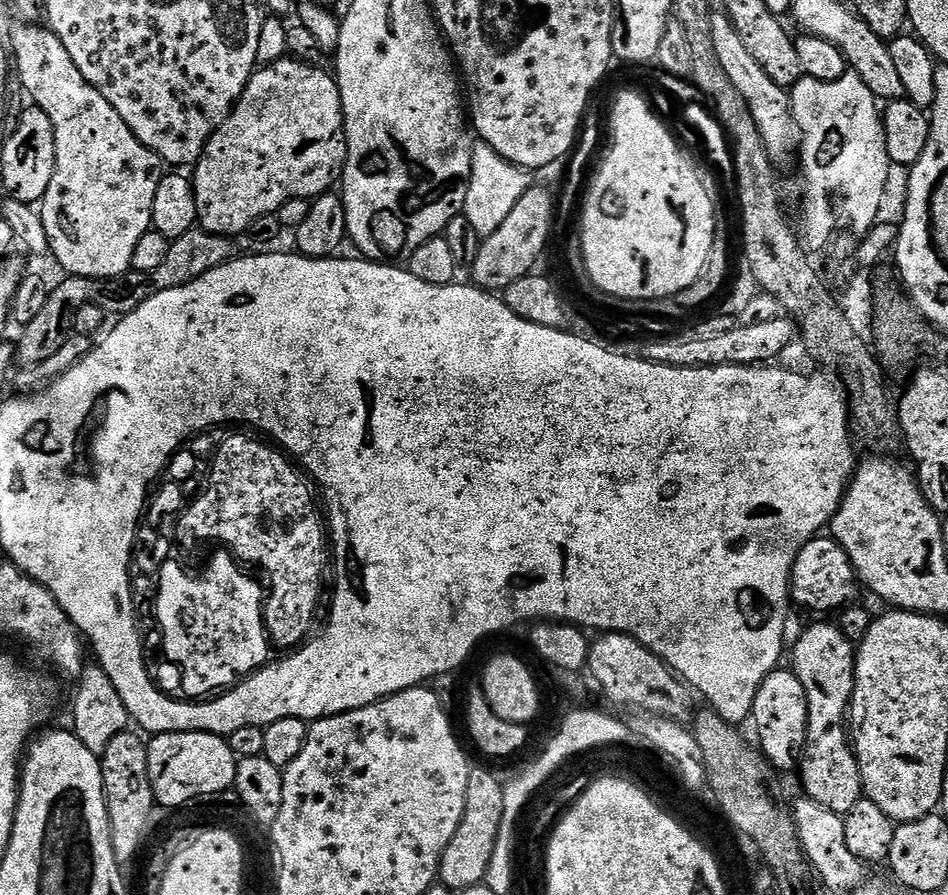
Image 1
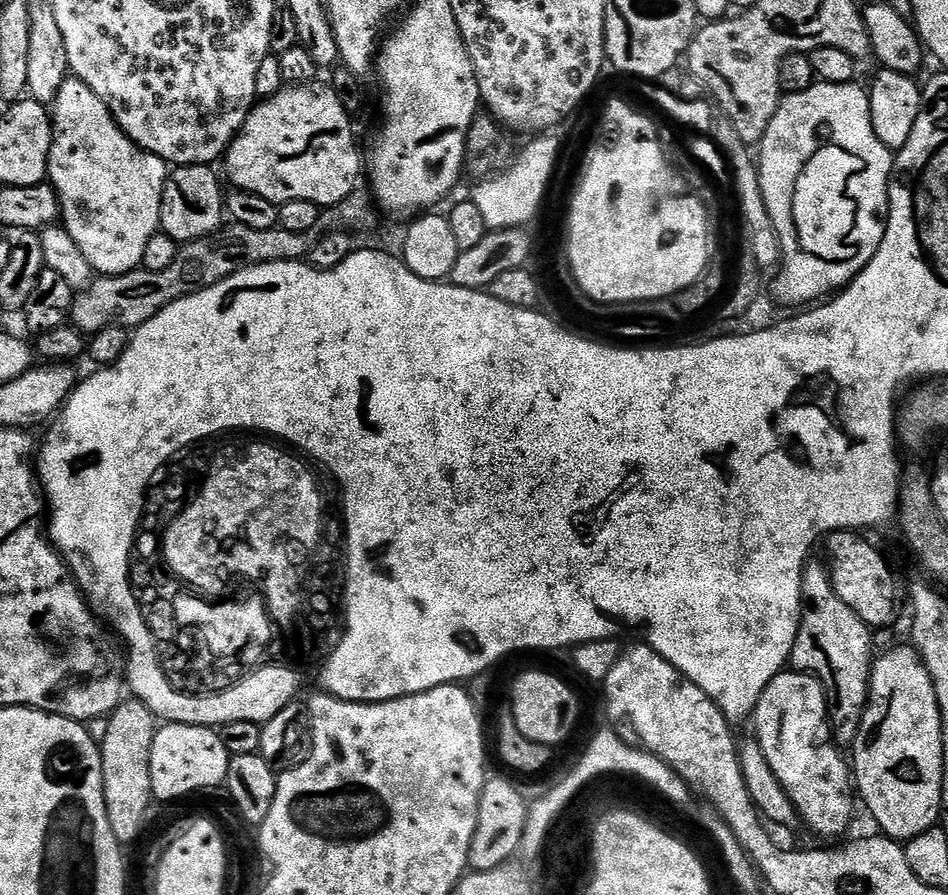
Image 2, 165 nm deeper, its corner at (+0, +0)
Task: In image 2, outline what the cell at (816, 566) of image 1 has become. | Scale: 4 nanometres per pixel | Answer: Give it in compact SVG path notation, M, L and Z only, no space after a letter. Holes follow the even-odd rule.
M860 532L832 533L826 540L826 545L828 544L826 563L828 571L832 574L832 585L838 598L842 598L842 602L846 602L846 606L850 606L850 610L854 610L854 614L858 614L858 618L862 618L862 622L866 622L869 628L879 630L886 627L896 616L896 576L892 573L887 558L870 541L863 540L862 537Z

